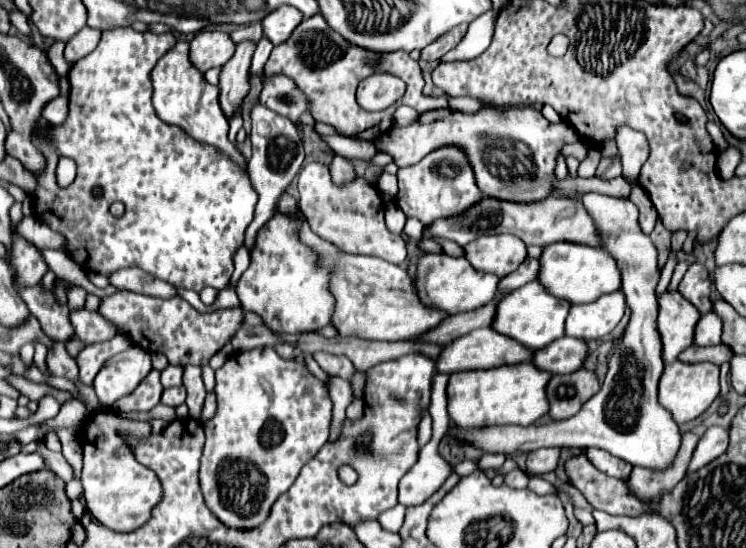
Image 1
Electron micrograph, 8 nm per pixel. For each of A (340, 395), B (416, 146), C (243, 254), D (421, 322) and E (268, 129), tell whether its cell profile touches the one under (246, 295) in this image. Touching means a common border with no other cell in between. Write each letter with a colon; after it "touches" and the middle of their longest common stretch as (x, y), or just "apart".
A: apart
B: apart
C: touches (244, 270)
D: touches (321, 266)
E: touches (258, 230)

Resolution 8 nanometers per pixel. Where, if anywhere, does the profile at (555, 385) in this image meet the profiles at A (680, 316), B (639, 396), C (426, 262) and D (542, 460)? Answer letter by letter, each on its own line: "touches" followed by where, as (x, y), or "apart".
A: apart
B: touches (578, 410)
C: apart
D: apart

